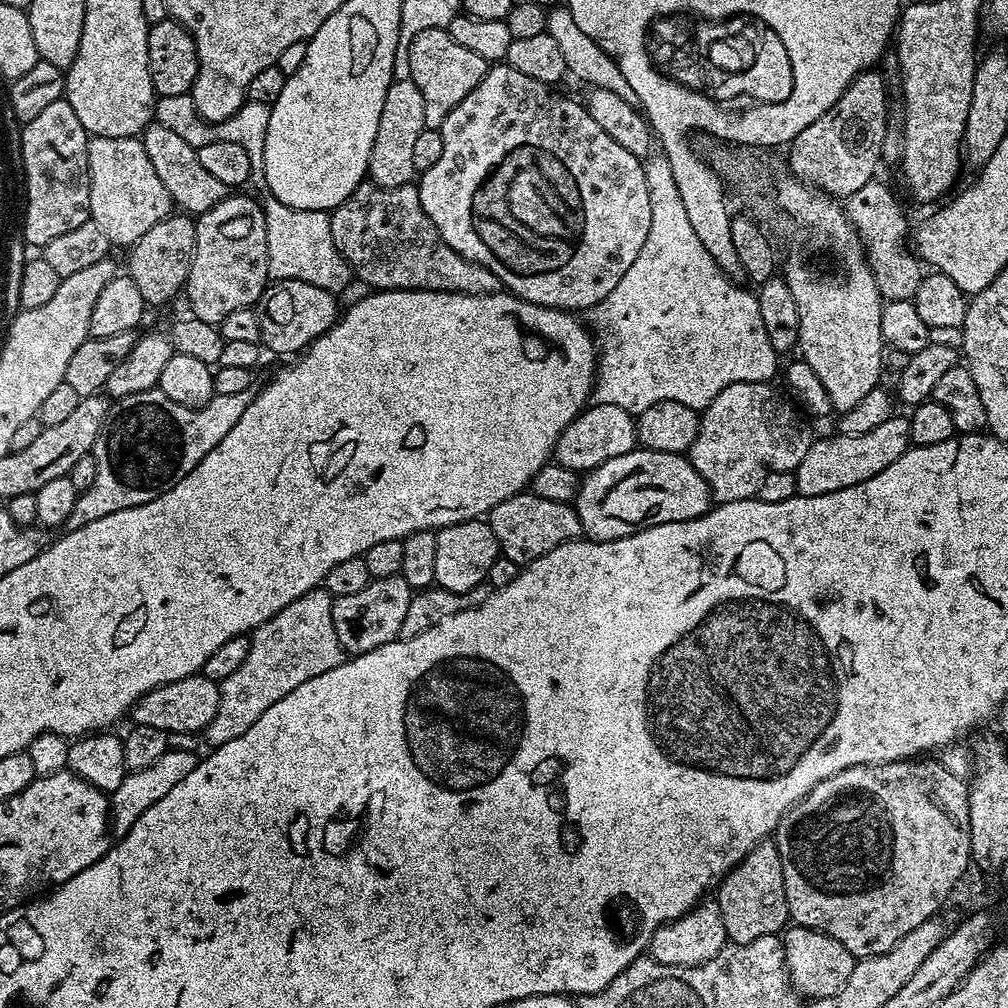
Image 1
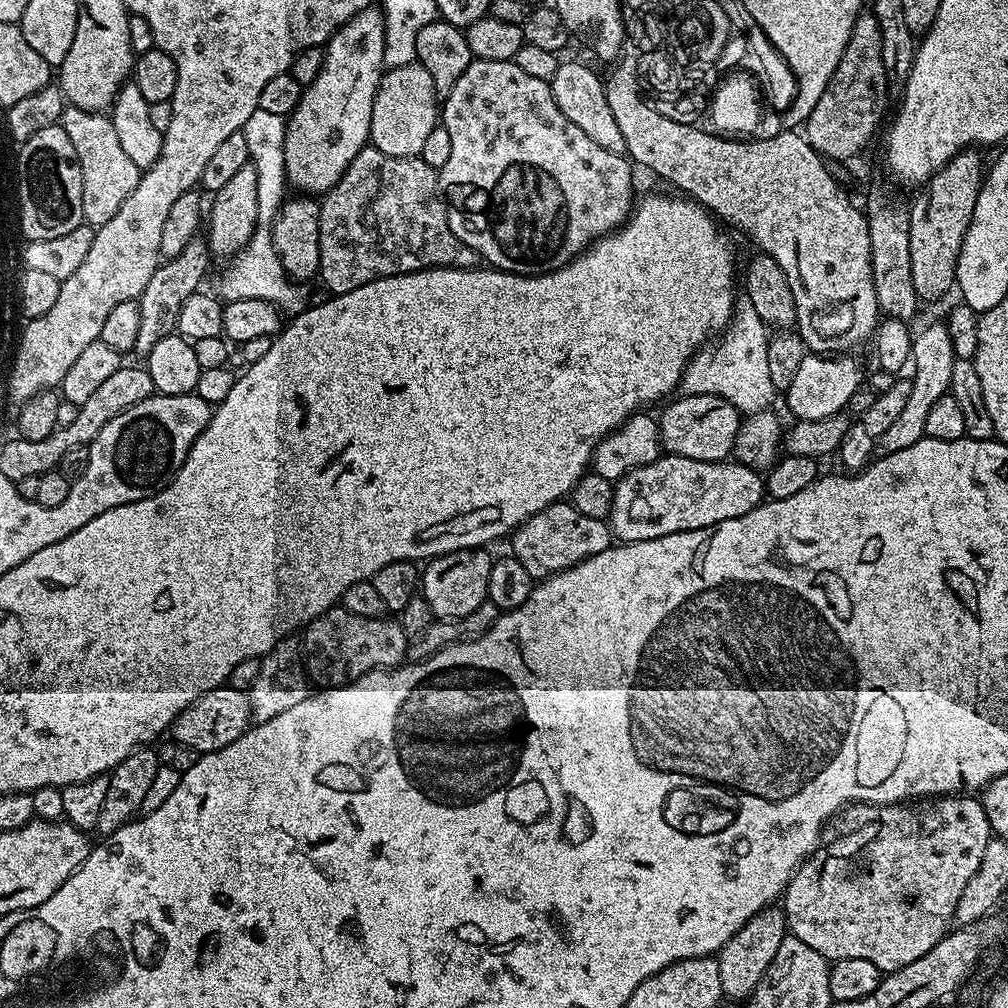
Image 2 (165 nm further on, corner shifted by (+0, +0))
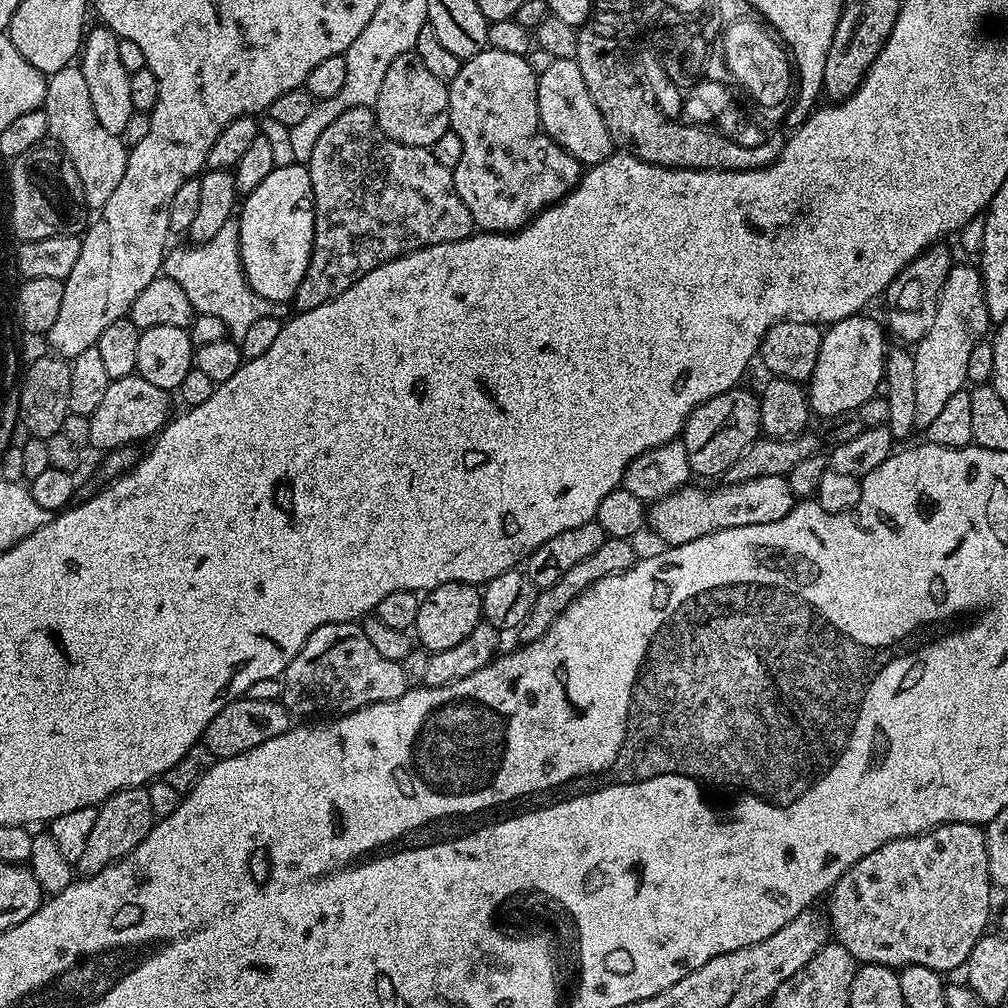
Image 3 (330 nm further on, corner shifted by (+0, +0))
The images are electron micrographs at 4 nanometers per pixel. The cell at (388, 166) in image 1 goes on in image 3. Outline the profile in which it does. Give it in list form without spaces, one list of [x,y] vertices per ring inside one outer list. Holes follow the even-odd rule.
[[[415,51],[402,54],[390,62],[390,70],[386,70],[386,78],[382,81],[382,90],[376,99],[374,111],[376,124],[391,140],[406,146],[431,148],[441,134],[450,130],[449,110],[448,84],[434,78],[434,74],[426,70],[422,58],[418,58]]]

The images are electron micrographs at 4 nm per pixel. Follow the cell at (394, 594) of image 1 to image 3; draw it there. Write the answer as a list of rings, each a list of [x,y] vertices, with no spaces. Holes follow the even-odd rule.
[[[359,623],[323,624],[286,666],[280,703],[296,718],[332,718],[398,698],[409,689],[399,660],[382,658]]]

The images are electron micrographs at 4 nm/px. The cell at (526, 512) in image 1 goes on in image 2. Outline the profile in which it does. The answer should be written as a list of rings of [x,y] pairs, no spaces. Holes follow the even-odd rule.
[[[557,502],[526,518],[526,522],[513,531],[510,543],[511,555],[526,566],[526,574],[530,574],[533,581],[539,582],[572,568],[594,554],[602,554],[602,550],[613,547],[614,537],[605,521],[581,514],[571,502]]]

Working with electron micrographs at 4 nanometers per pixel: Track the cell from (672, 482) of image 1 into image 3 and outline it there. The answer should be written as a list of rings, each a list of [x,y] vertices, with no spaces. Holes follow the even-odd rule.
[[[763,476],[762,478],[750,478],[744,482],[730,484],[721,483],[721,488],[713,492],[707,492],[704,488],[692,488],[685,486],[676,492],[664,496],[661,500],[651,501],[646,512],[646,520],[652,528],[665,541],[668,546],[694,542],[694,538],[702,538],[706,534],[714,534],[718,530],[730,530],[734,526],[758,526],[762,522],[778,522],[778,518],[786,518],[790,510],[798,502],[798,497],[790,490],[790,482],[787,476]]]

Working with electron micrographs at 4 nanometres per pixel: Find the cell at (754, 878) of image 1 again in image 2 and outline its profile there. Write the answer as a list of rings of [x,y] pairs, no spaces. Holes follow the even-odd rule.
[[[769,906],[764,911],[754,914],[750,922],[730,938],[718,953],[718,975],[722,978],[722,990],[727,999],[747,1001],[748,996],[758,986],[758,982],[766,974],[766,970],[774,962],[778,954],[778,946],[782,946],[784,937],[789,935],[788,919],[779,907]]]

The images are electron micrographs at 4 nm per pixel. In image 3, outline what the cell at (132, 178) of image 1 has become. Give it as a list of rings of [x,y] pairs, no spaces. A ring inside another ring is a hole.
[[[75,63],[66,65],[54,75],[48,77],[43,112],[48,116],[48,136],[58,145],[61,152],[78,170],[78,182],[82,182],[84,203],[89,209],[104,207],[106,198],[114,194],[122,174],[126,174],[129,145],[110,130],[105,130],[94,115],[94,106],[90,103],[90,90],[86,78]]]

